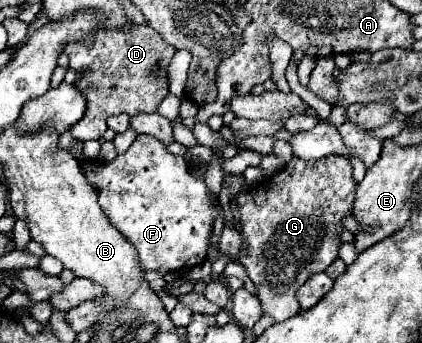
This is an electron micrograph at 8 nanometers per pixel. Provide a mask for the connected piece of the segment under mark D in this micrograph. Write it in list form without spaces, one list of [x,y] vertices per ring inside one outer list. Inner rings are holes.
[[[133,25],[127,31],[97,31],[91,43],[71,43],[65,47],[65,53],[69,57],[69,67],[83,71],[83,79],[75,85],[87,91],[87,113],[71,127],[77,141],[103,137],[109,115],[155,113],[157,105],[169,93],[169,63],[175,51],[149,25]]]

